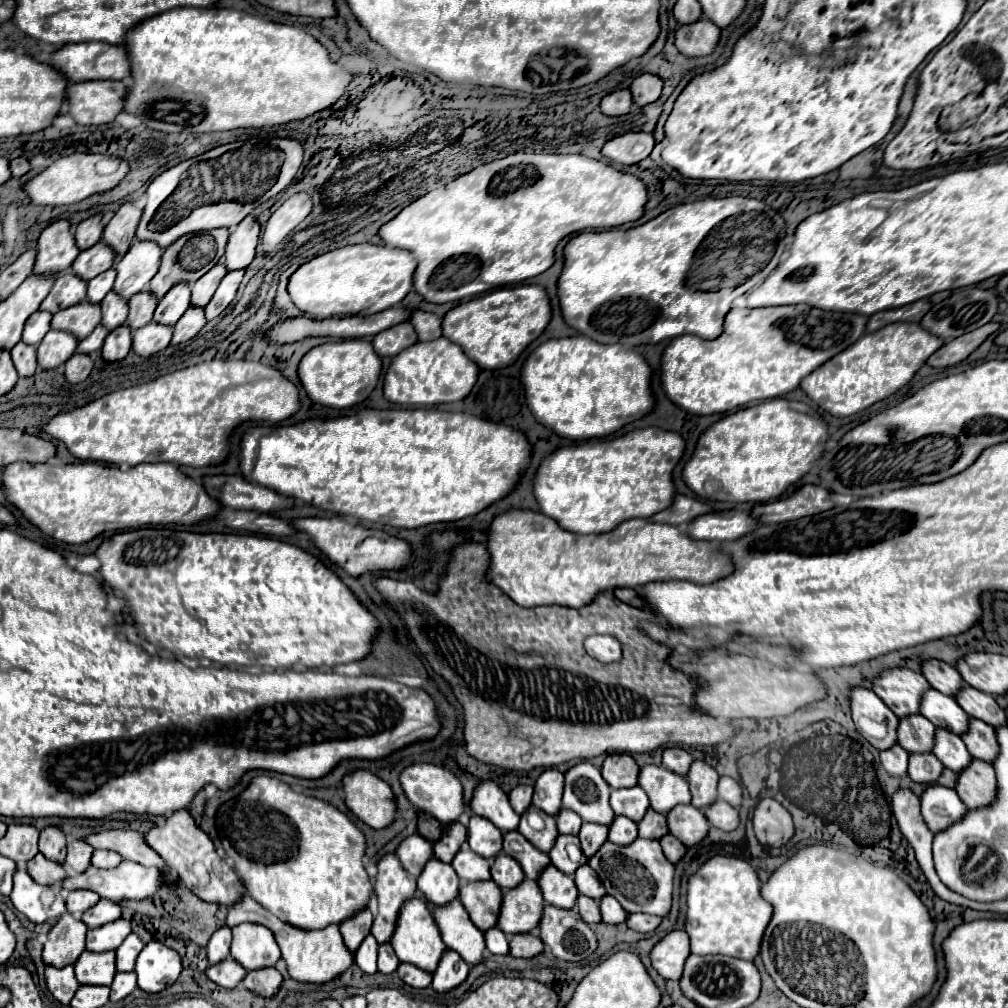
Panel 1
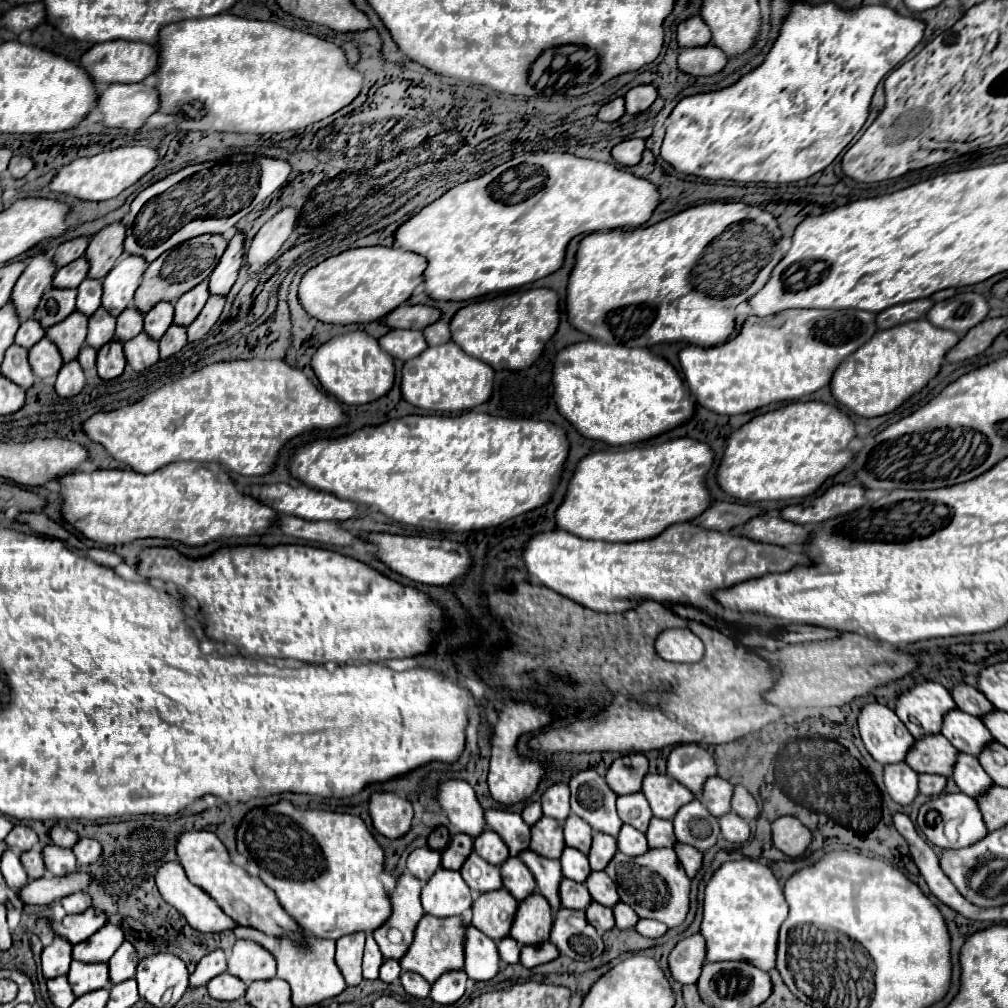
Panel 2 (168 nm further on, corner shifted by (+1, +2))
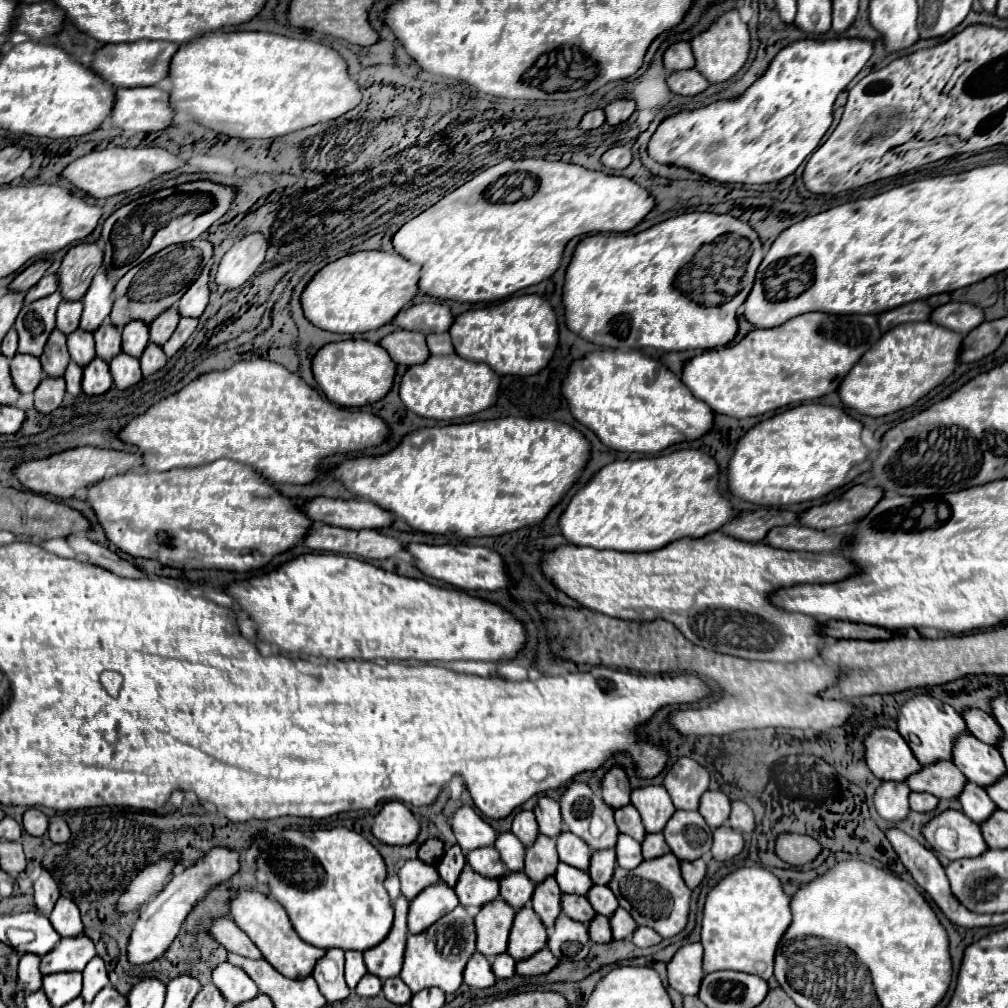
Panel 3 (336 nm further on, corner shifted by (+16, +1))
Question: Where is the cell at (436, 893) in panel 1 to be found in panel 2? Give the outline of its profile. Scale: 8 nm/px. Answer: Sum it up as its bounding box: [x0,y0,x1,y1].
[421,868,473,918]

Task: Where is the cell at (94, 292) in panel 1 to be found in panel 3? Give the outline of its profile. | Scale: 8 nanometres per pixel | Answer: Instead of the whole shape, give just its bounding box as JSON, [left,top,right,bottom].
[56,301,82,335]

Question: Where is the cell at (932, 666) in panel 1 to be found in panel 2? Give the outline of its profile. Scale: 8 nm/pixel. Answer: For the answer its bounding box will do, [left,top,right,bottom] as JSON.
[949,682,993,716]

